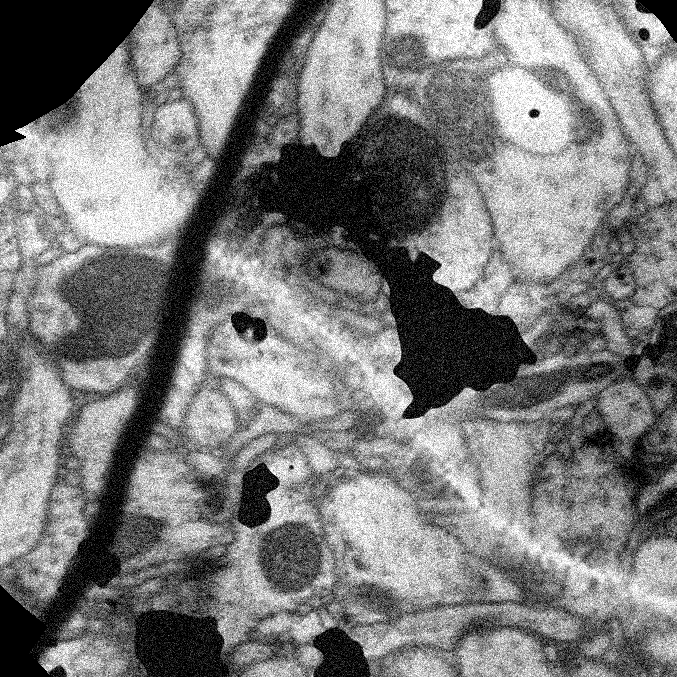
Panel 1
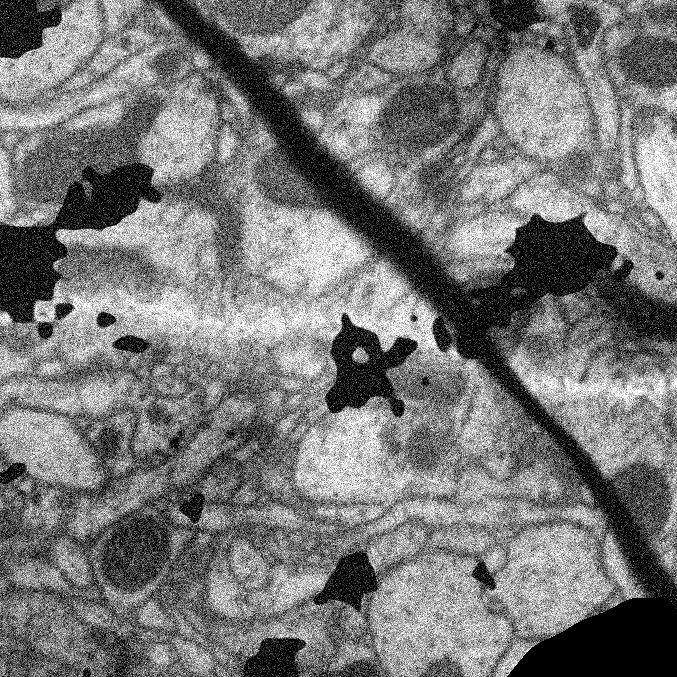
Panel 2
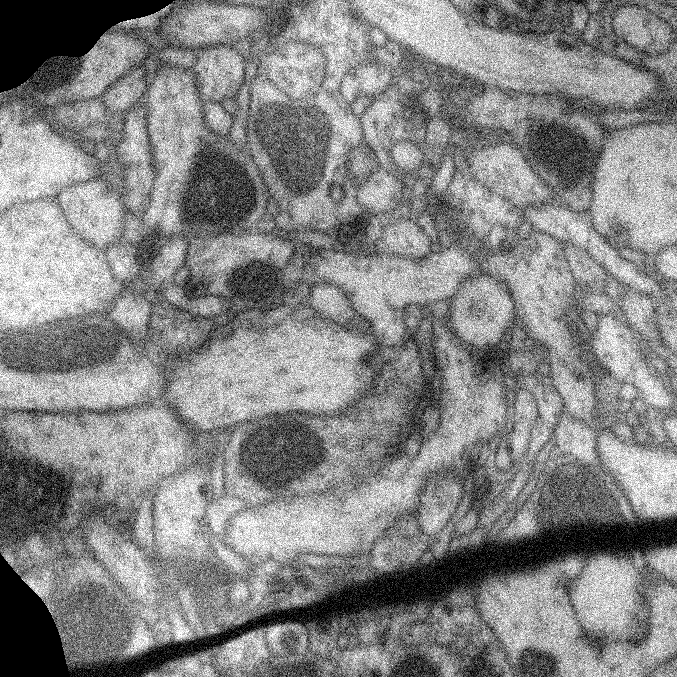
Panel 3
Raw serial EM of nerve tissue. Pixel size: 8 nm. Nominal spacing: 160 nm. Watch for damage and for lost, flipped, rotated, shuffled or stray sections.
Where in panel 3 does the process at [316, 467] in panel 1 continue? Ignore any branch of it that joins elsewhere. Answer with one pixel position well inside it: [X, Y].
[327, 299]

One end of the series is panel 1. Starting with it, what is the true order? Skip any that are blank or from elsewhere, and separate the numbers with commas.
1, 3, 2

